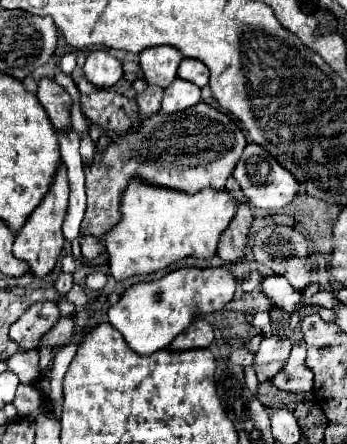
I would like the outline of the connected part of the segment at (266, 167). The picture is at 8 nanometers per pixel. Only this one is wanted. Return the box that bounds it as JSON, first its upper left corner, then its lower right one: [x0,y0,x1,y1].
[233,142,299,210]

